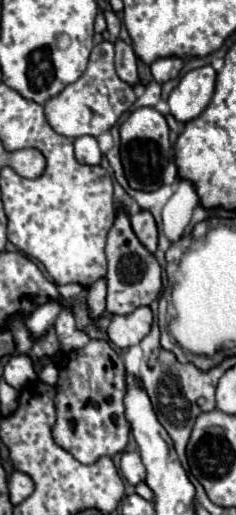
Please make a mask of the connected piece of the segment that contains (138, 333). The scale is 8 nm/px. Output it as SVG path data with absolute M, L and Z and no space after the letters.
M148 306L136 308L132 314L126 316L112 316L112 322L108 326L108 338L118 348L130 348L138 344L152 326L152 310Z

